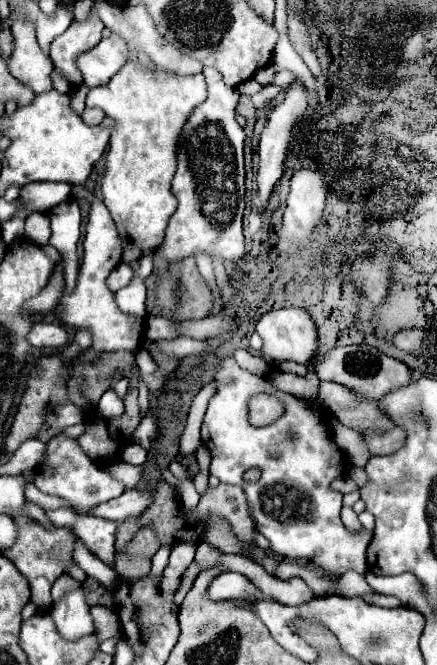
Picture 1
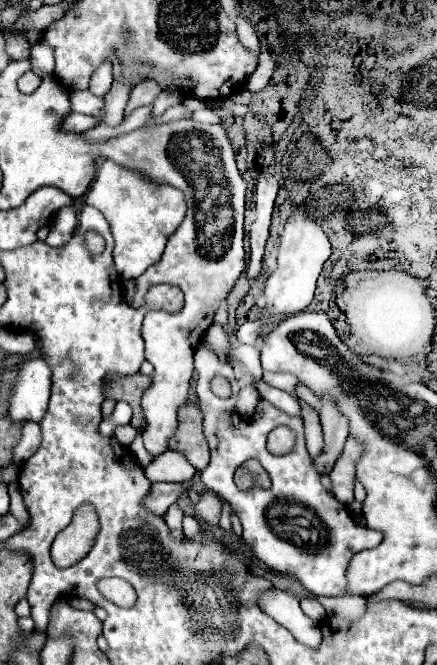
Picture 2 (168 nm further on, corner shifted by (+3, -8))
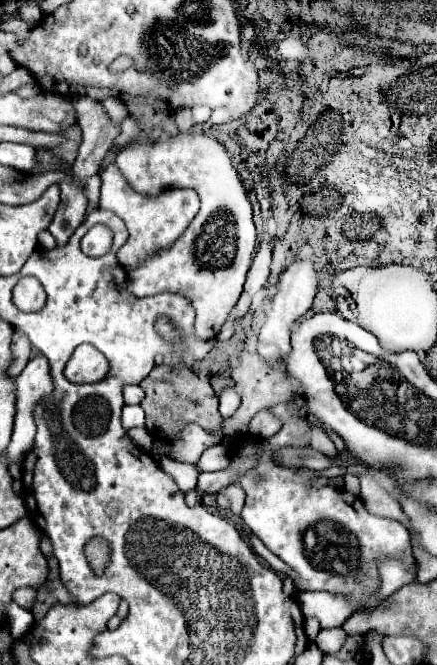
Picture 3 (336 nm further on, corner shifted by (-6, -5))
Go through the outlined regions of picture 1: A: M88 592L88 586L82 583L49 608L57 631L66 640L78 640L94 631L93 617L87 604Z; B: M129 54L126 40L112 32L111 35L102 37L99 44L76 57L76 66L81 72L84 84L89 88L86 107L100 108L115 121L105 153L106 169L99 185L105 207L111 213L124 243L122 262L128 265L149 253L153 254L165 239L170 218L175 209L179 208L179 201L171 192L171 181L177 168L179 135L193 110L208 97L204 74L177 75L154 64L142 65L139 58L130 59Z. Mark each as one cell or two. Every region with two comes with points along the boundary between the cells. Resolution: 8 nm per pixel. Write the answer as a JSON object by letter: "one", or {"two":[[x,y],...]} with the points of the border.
{"A":"one","B":{"two":[[129,58],[105,83],[89,89]]}}

